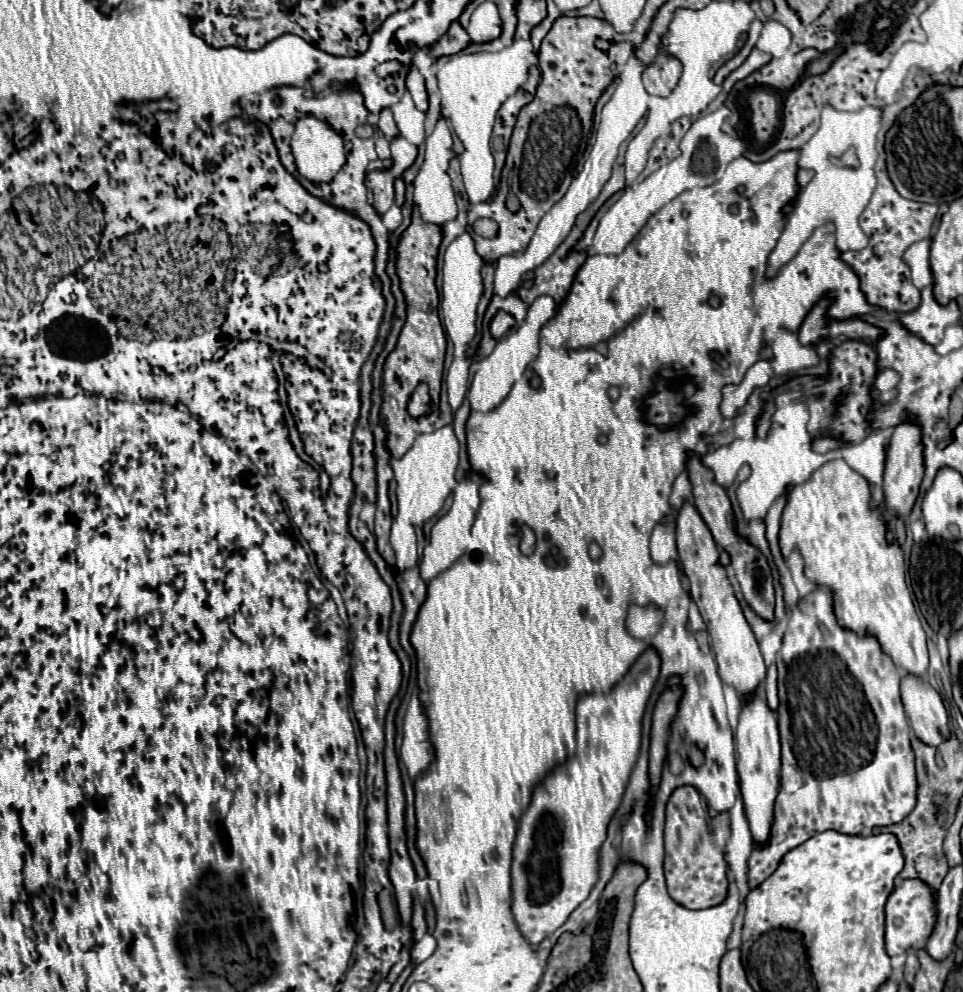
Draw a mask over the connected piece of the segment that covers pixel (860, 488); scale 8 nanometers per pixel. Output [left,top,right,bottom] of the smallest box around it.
[779,458,929,676]

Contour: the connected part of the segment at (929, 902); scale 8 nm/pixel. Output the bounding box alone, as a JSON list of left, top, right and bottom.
[885,878,937,956]

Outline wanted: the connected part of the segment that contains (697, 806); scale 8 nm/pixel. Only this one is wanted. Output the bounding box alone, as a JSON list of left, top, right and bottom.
[665,786,729,910]

